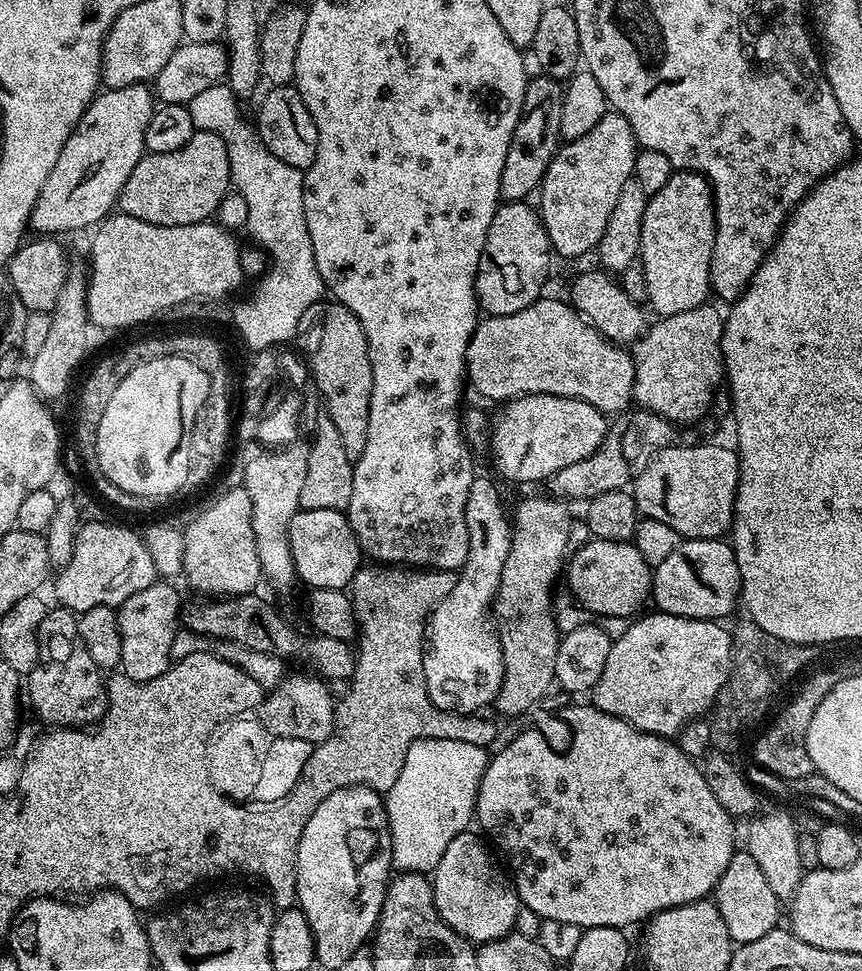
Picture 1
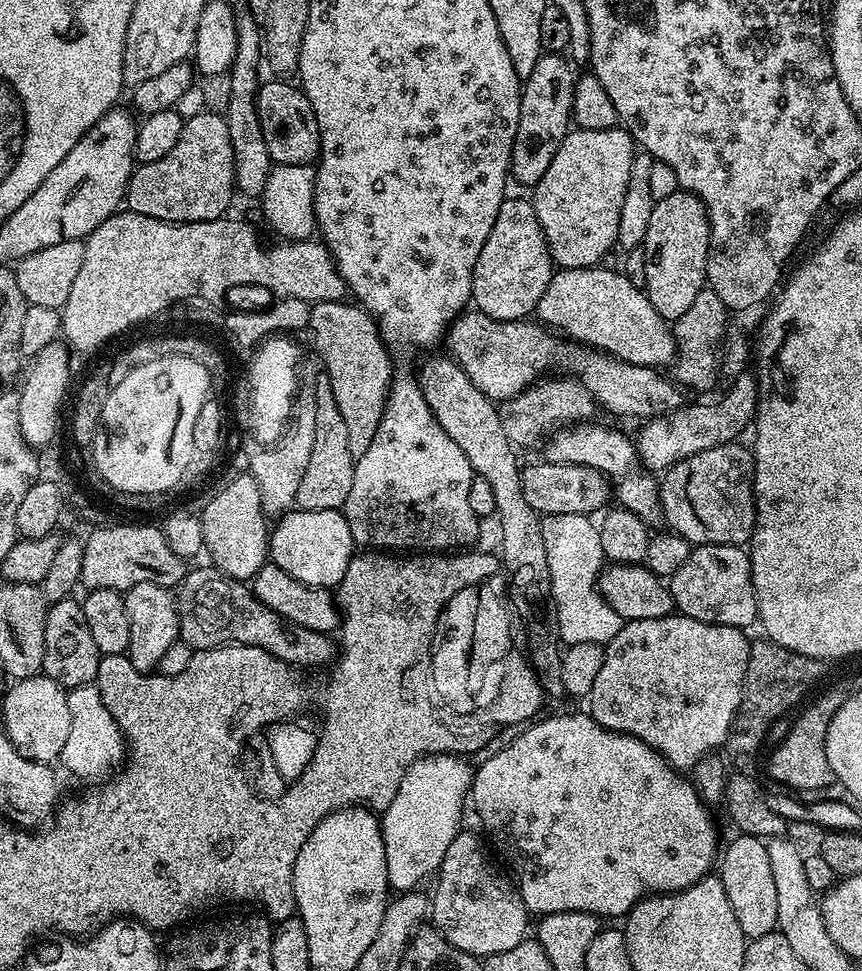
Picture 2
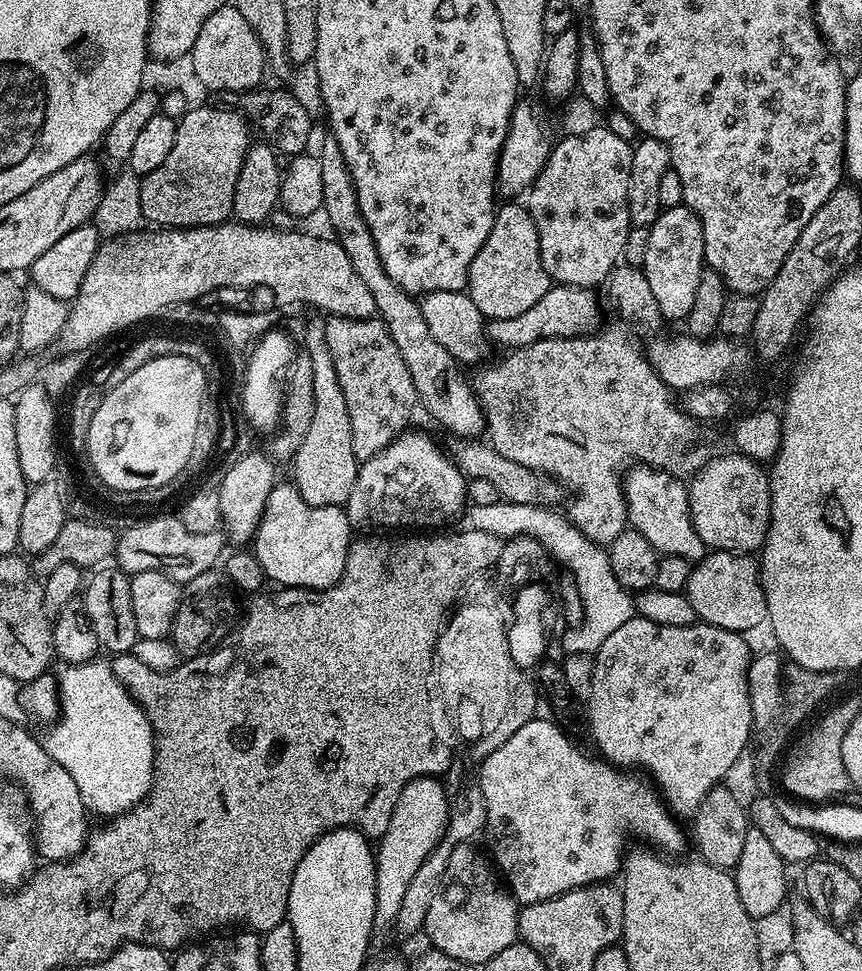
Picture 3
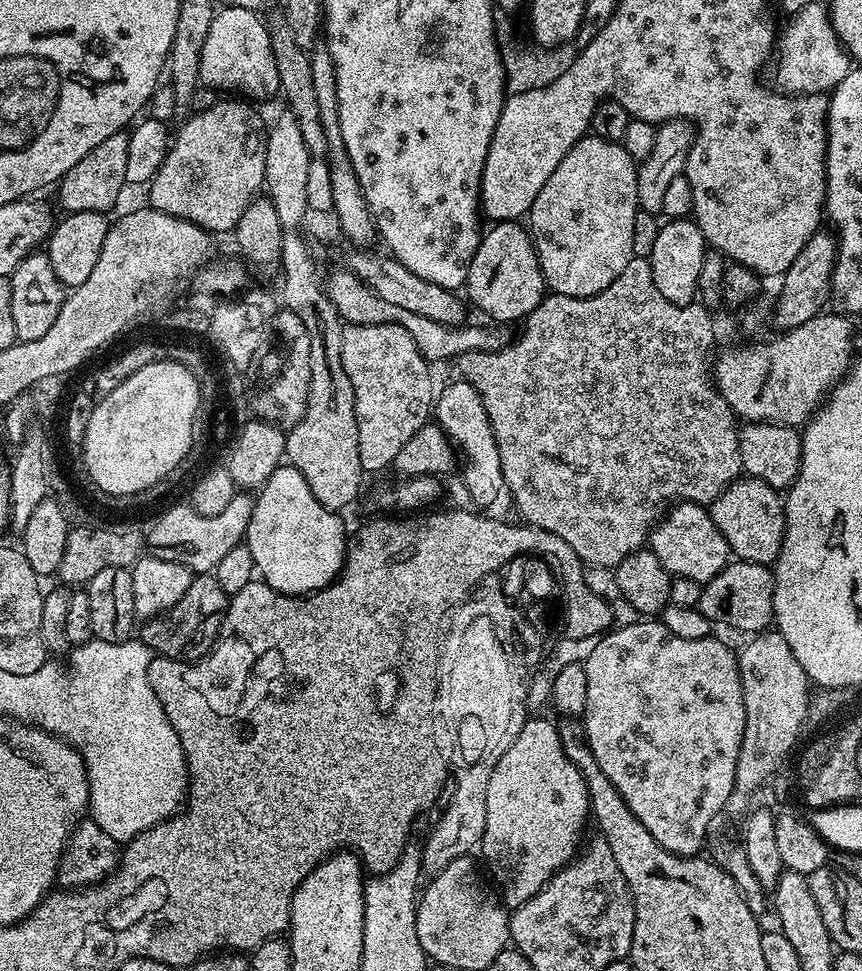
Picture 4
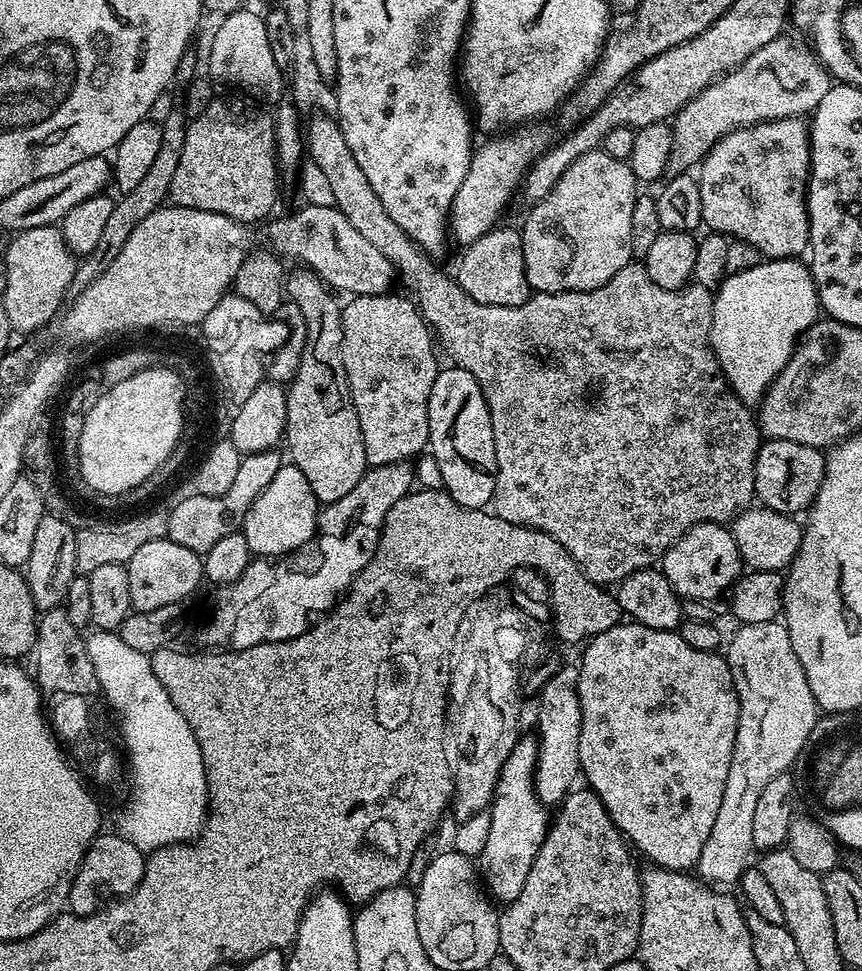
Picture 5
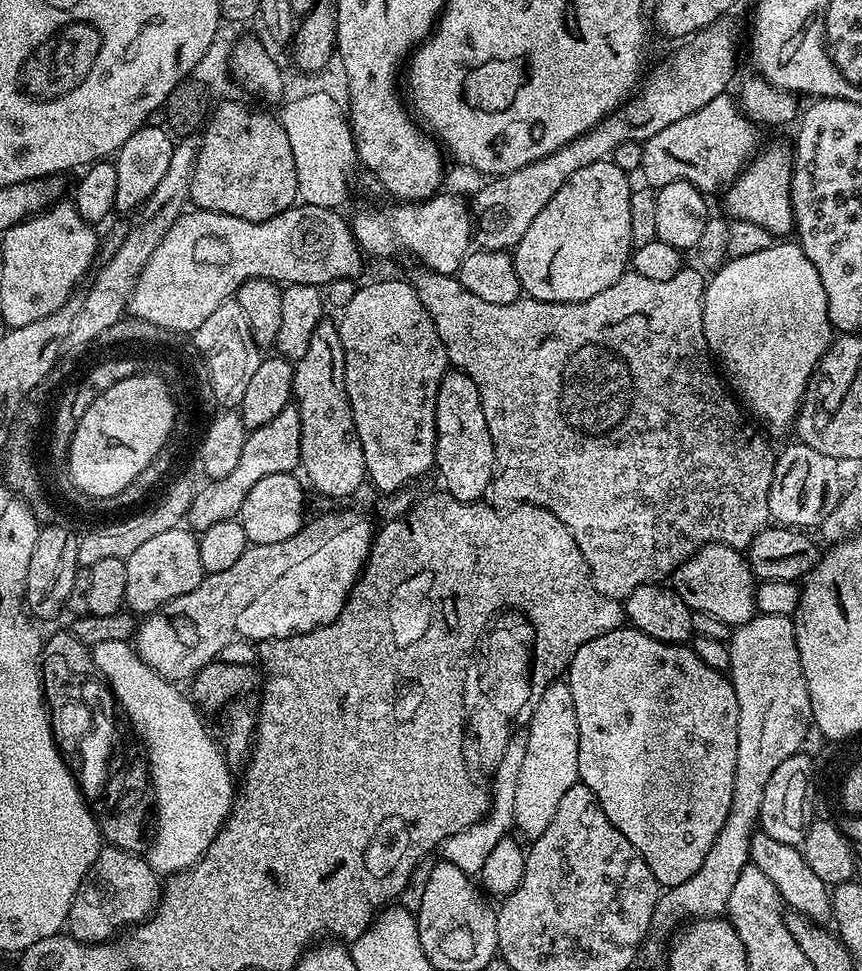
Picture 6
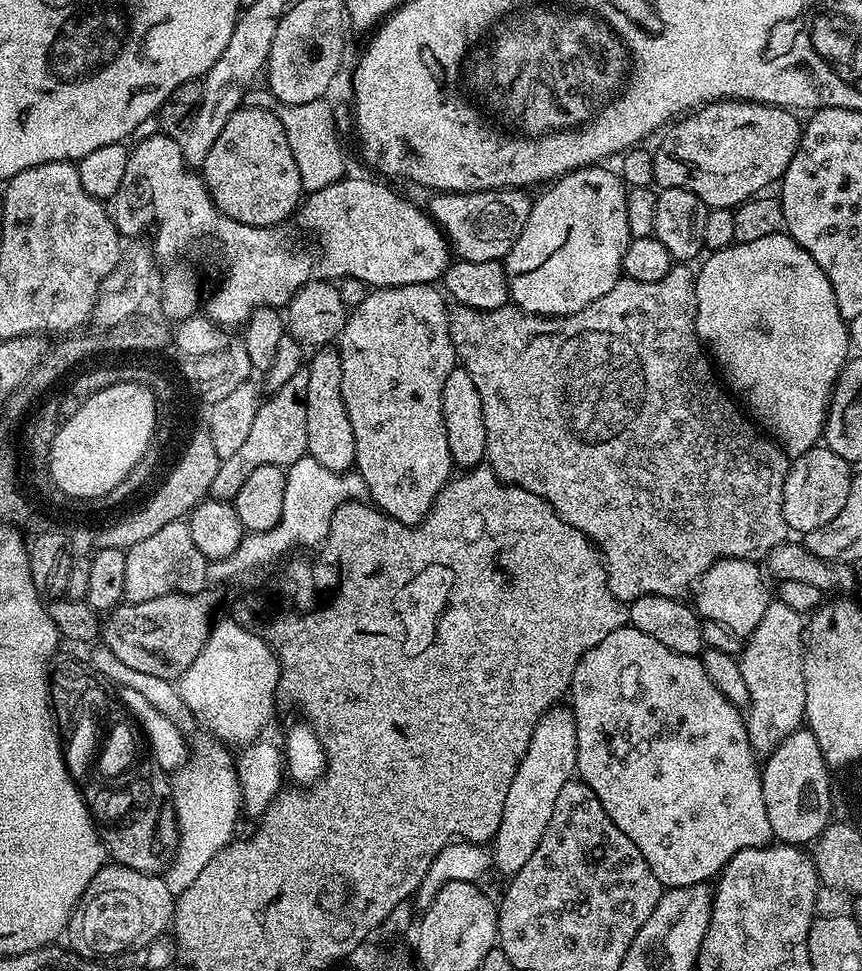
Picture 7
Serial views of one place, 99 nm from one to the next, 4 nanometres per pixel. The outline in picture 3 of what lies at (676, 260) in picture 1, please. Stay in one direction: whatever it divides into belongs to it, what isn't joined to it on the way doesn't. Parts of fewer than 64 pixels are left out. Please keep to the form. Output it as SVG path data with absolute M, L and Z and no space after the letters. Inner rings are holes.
M687 206L663 209L657 220L648 228L648 245L642 265L646 282L650 282L650 292L654 294L655 311L661 312L670 320L683 321L687 318L690 314L690 306L694 306L694 294L698 291L698 278L705 270L704 235L695 212Z

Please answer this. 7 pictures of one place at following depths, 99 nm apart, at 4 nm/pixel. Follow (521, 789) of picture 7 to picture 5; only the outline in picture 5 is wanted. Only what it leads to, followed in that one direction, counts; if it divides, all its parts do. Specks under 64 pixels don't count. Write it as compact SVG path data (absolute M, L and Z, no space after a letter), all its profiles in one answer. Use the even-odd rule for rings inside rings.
M575 663L568 664L565 668L557 667L538 693L540 709L536 724L538 747L534 787L536 797L546 806L559 805L560 801L573 791L577 783L576 776L578 780L581 775L578 758L578 734L582 726L582 706L578 698L579 673L580 669Z

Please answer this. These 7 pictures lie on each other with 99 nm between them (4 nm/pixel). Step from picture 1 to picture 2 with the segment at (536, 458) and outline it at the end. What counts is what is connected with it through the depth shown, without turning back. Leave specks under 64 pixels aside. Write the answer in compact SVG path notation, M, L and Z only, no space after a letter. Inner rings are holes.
M588 422L583 426L564 426L559 430L551 433L547 437L548 444L547 459L554 463L572 463L584 464L586 467L593 467L602 475L606 476L609 481L614 482L614 496L618 501L619 507L628 508L634 514L638 514L638 518L642 518L645 524L655 525L655 520L661 519L660 511L660 480L657 479L651 471L647 471L637 456L636 445L631 439L629 441L616 428L607 428L604 424L596 424L597 422Z

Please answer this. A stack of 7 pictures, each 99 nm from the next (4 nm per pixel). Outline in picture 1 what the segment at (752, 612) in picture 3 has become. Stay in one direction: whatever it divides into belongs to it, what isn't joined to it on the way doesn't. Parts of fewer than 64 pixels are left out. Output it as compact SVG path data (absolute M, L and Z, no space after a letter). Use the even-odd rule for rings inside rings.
M681 539L674 554L669 554L661 564L655 565L652 574L651 603L666 614L723 621L732 607L741 599L740 571L734 550L727 539Z

